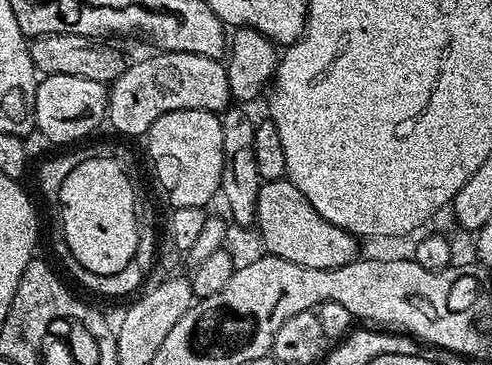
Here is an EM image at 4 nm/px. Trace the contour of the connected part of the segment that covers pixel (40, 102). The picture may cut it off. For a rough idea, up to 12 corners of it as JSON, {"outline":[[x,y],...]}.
{"outline":[[45,75],[35,129],[69,147],[106,120],[106,82]]}

